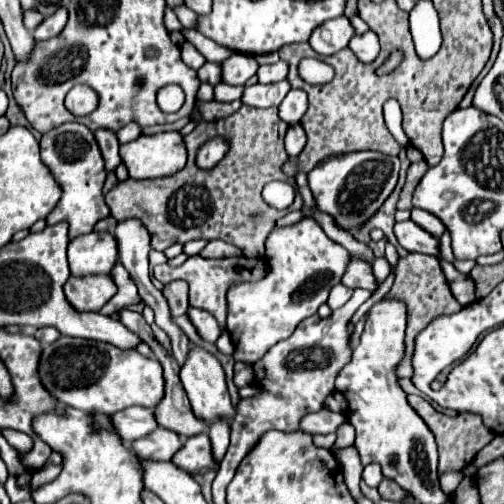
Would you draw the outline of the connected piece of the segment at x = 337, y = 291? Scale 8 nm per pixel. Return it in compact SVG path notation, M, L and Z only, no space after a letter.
M336 284L336 286L330 290L328 306L330 306L332 310L338 310L338 308L342 308L342 306L350 300L350 296L352 296L352 290L350 290L350 288L346 288L344 284Z

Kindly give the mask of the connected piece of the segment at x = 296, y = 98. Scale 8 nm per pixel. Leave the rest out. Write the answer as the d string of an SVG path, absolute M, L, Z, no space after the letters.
M290 90L286 94L286 98L282 100L282 104L278 106L280 118L290 126L294 126L294 124L298 124L302 120L306 108L308 108L308 100L306 100L304 90Z

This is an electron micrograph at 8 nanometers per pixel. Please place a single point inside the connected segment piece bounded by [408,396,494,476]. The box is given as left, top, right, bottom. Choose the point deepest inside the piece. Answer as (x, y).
(459, 439)

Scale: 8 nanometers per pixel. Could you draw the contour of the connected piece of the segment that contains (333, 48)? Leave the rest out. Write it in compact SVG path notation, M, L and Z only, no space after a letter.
M340 16L336 20L326 20L324 24L320 24L320 28L316 28L310 36L310 46L318 54L328 56L346 48L352 36L354 36L354 28L350 26L346 16Z

